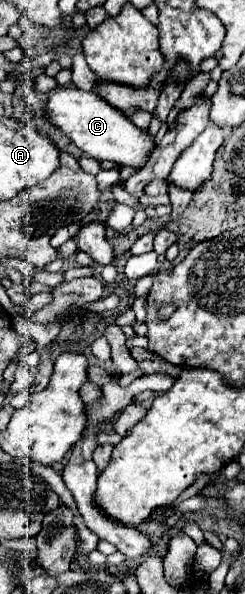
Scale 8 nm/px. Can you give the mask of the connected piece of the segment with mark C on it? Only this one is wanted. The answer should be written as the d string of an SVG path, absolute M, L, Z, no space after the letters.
M75 86L53 88L45 104L45 116L49 124L57 126L83 154L97 160L139 168L155 148L153 138L147 132L141 132L125 114L105 104L105 100L101 100L95 92L85 92Z

